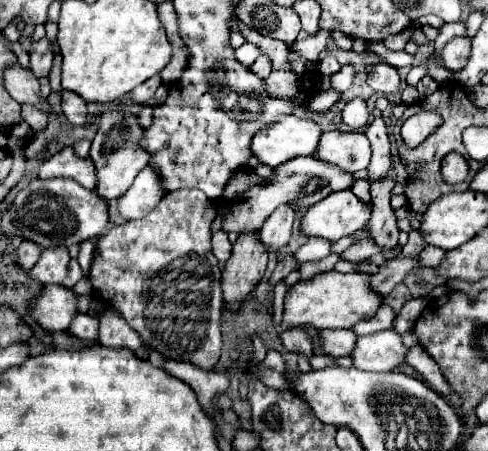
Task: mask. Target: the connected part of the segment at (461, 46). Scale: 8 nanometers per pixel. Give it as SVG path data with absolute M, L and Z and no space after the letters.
M453 38L443 46L443 50L437 56L439 56L443 68L447 68L451 72L459 72L461 68L465 68L469 52L471 52L469 38Z

